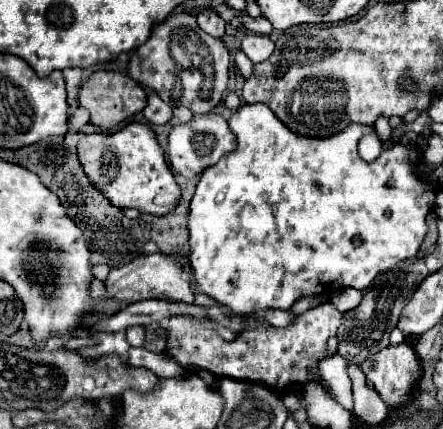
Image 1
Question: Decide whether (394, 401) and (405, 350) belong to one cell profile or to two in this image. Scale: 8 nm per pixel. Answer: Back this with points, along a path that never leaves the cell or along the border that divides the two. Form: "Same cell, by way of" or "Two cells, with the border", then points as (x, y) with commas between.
Same cell, by way of (394, 400), (402, 392)

